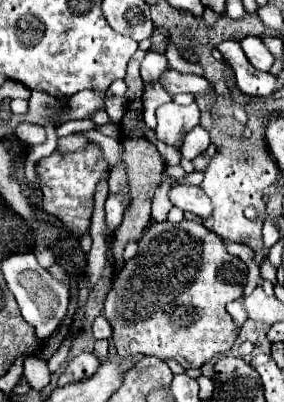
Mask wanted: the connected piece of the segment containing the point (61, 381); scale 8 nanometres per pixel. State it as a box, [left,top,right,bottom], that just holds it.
[58,354,100,386]

